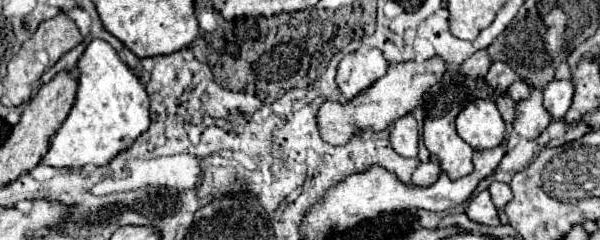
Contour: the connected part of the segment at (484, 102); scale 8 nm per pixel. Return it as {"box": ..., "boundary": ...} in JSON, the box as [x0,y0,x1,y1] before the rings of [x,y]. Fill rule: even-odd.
{"box":[457,99,505,149],"boundary":[[[473,99],[457,115],[457,133],[473,149],[489,149],[505,139],[505,121],[491,99]]]}

